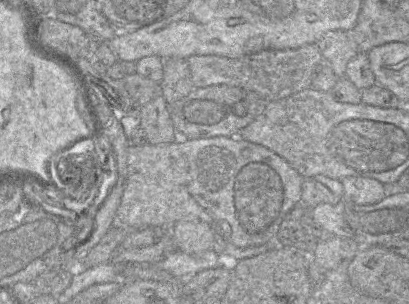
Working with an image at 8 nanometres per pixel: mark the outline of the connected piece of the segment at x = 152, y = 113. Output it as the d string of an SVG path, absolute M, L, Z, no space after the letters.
M161 94L140 107L140 127L145 130L151 145L181 139L171 120L169 106Z

